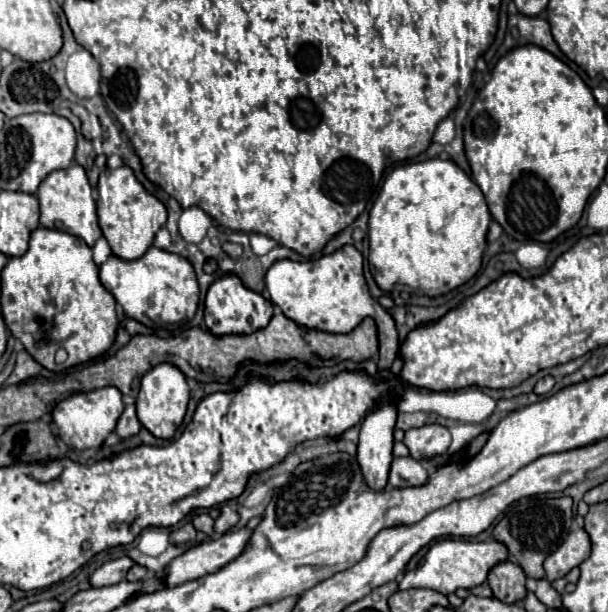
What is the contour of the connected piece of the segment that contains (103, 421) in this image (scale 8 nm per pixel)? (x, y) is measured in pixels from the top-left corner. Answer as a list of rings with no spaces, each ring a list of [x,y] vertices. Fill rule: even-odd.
[[[101,387],[89,393],[77,393],[59,401],[53,409],[53,423],[59,429],[59,437],[67,447],[77,451],[97,449],[115,431],[115,423],[123,413],[123,399],[115,387]]]

